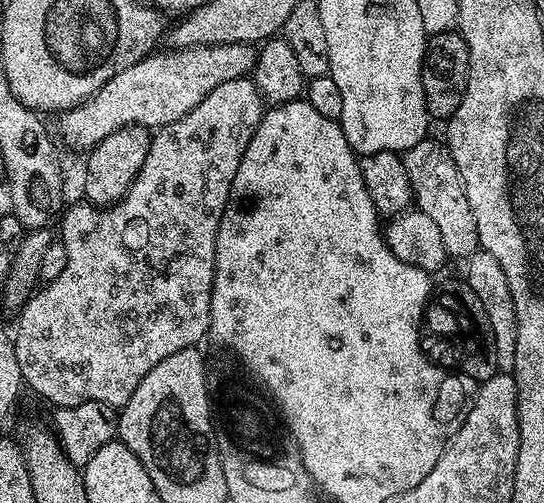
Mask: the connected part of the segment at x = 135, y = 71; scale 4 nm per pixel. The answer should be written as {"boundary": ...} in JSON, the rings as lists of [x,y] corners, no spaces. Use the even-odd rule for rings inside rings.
{"boundary":[[[249,43],[179,47],[151,53],[145,59],[136,61],[136,65],[128,65],[124,73],[116,73],[116,77],[108,80],[92,98],[85,99],[79,107],[61,112],[59,119],[62,120],[58,123],[59,136],[57,135],[57,138],[60,143],[60,138],[62,138],[63,148],[64,146],[71,147],[74,151],[86,153],[91,147],[104,141],[108,133],[116,133],[116,129],[125,127],[127,123],[135,123],[147,129],[157,129],[172,121],[180,121],[180,117],[184,117],[184,113],[192,113],[192,109],[196,109],[196,105],[200,105],[200,101],[204,101],[204,97],[208,97],[208,93],[212,93],[216,85],[249,76],[254,69],[255,58],[255,48]]]}

